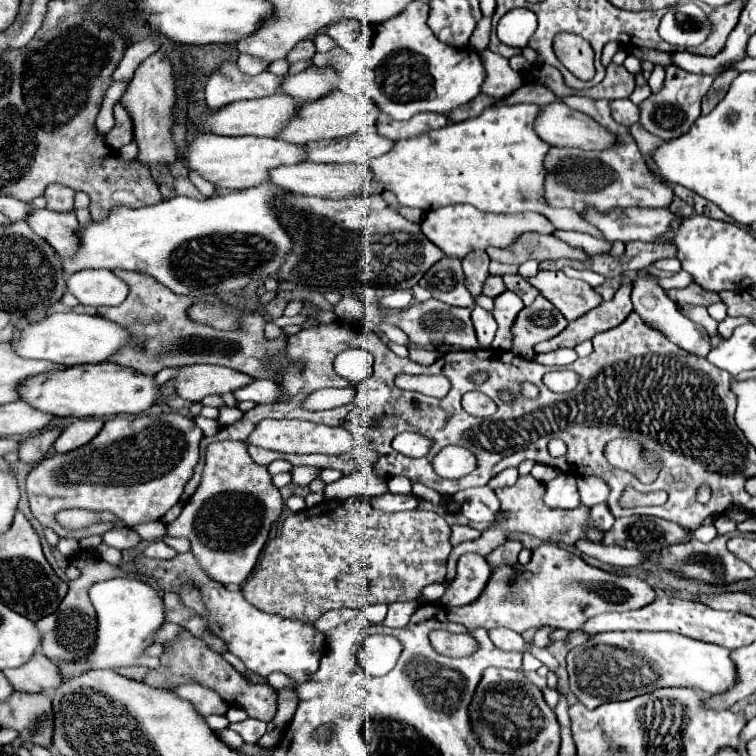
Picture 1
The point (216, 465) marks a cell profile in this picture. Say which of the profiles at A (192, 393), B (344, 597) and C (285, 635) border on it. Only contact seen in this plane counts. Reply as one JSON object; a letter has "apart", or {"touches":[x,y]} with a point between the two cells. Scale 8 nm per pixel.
{"A":"apart","B":{"touches":[256,563]},"C":{"touches":[204,571]}}

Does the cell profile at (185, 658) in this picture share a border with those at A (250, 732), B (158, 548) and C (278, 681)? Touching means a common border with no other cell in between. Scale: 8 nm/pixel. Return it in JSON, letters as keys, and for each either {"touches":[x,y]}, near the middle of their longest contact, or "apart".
{"A":{"touches":[258,719]},"B":"apart","C":{"touches":[271,686]}}

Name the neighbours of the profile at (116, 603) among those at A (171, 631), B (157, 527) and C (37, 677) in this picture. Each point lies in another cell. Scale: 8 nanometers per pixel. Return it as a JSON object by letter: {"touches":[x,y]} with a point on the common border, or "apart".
{"A":{"touches":[157,631]},"B":"apart","C":{"touches":[60,671]}}

